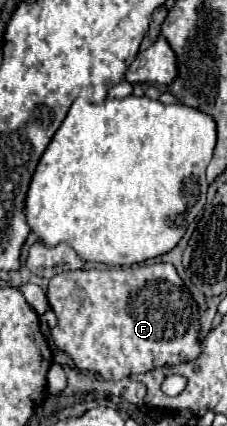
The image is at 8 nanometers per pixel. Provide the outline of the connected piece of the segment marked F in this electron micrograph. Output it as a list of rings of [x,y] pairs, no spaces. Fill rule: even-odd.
[[[155,263],[127,269],[79,269],[65,271],[49,279],[47,299],[57,315],[57,325],[51,337],[63,353],[67,353],[81,371],[95,371],[103,379],[123,379],[131,373],[145,373],[155,367],[179,365],[197,359],[201,353],[199,341],[199,305],[183,285],[177,269],[171,263]]]

